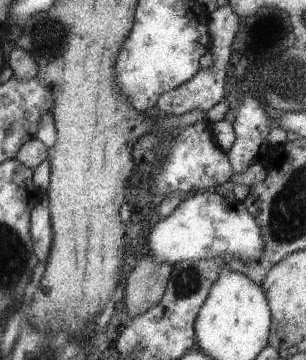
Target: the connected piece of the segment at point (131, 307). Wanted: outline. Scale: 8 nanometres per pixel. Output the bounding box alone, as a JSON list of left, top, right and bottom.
[125,256,173,320]

